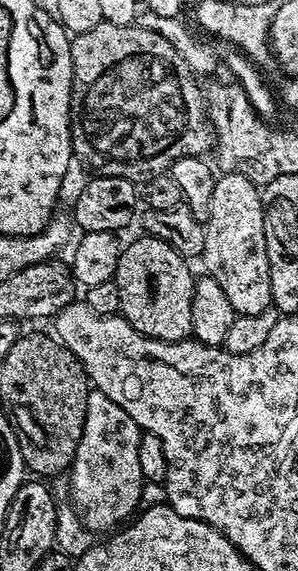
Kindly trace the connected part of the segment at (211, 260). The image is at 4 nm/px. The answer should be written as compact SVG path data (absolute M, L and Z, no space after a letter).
M232 171L222 172L214 183L210 218L205 222L204 228L204 272L213 277L219 287L223 287L237 315L259 315L259 311L271 308L271 271L267 259L265 204L261 202L261 189L243 175Z

